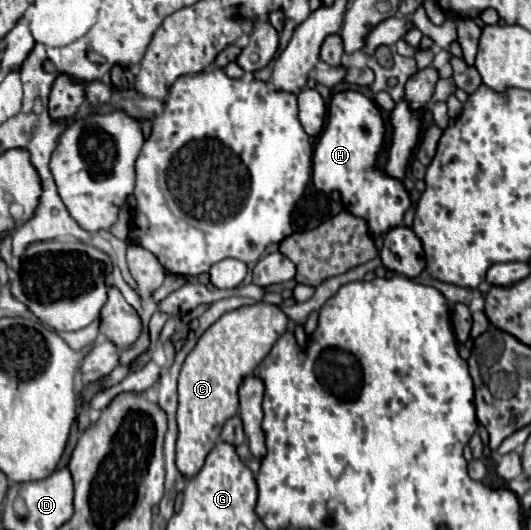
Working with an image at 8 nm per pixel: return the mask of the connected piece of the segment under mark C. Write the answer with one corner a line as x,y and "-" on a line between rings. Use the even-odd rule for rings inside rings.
257,302
253,306
241,306
233,312
227,312
221,316
207,332
199,338
193,352
187,356
181,374
179,374
179,408
177,408
177,424
179,424
179,436
177,436
177,468
185,478
195,476
199,468
203,468
203,460
215,446
215,440
219,438
223,424
227,418
237,414
239,408
239,384
245,376
249,376
257,364
269,354
275,340
287,330
287,316
273,304

